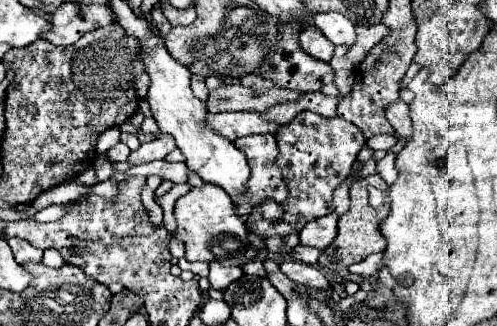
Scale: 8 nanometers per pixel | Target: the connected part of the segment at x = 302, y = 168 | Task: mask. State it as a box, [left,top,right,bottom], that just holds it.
[247,112,365,238]

